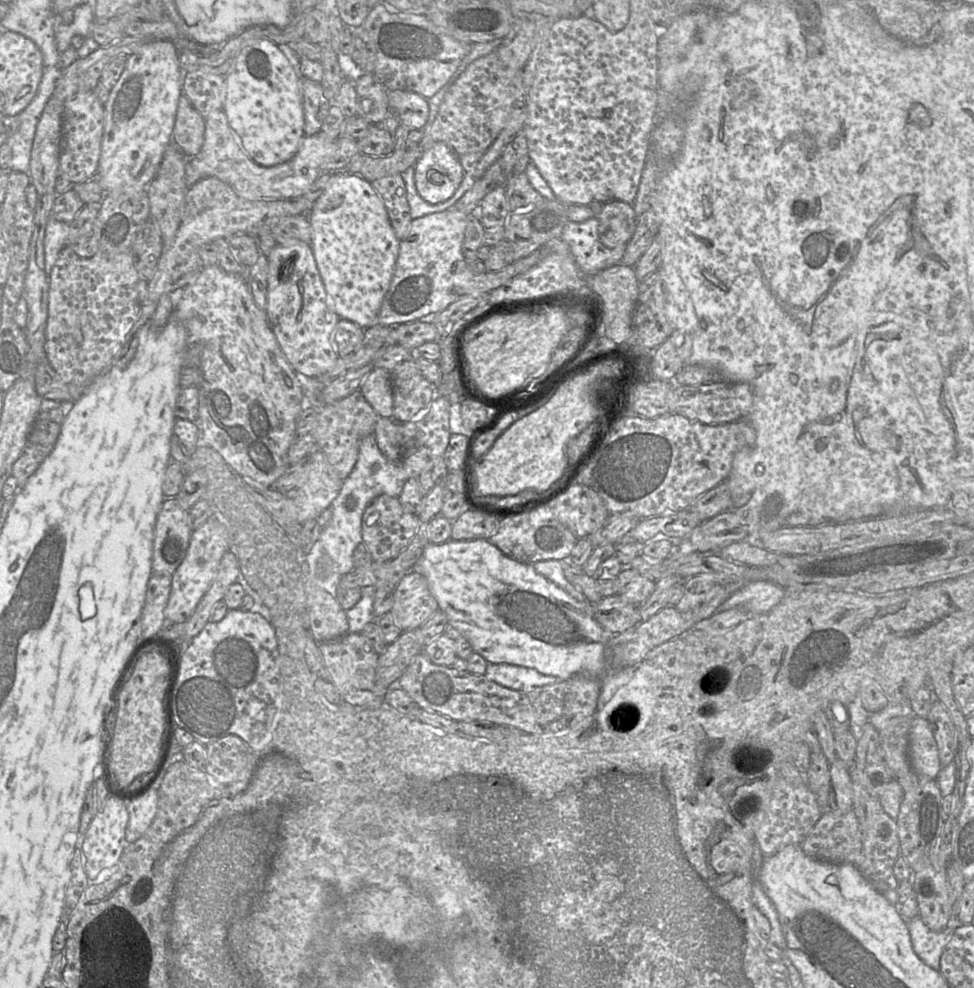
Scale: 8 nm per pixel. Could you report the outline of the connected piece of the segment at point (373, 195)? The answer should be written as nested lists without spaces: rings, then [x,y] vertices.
[[[346,170],[332,172],[325,190],[307,215],[312,227],[312,251],[332,309],[339,318],[350,320],[365,330],[377,320],[399,253],[400,240],[390,224],[382,199],[372,183],[363,177]]]

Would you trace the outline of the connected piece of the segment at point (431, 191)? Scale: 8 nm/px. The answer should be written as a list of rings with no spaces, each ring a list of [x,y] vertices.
[[[444,142],[433,143],[415,164],[415,185],[419,195],[430,204],[451,198],[465,171],[453,150]]]

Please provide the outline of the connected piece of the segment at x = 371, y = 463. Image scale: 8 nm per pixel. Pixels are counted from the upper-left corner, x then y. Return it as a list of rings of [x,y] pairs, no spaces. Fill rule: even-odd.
[[[373,434],[363,437],[359,445],[357,462],[349,476],[343,480],[341,490],[331,504],[332,518],[330,522],[321,529],[317,519],[302,523],[298,536],[292,539],[294,544],[308,555],[314,543],[319,540],[325,553],[336,564],[340,575],[349,573],[355,568],[353,564],[354,550],[363,543],[362,517],[365,509],[380,495],[398,497],[407,479],[409,477],[400,463],[389,462],[384,457]]]

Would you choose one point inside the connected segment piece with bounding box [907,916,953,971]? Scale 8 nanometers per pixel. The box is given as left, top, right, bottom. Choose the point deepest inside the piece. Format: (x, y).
(928, 945)

